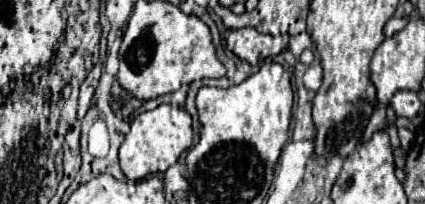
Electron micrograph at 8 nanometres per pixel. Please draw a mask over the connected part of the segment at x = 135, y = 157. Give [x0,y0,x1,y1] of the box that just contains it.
[120,105,192,181]

